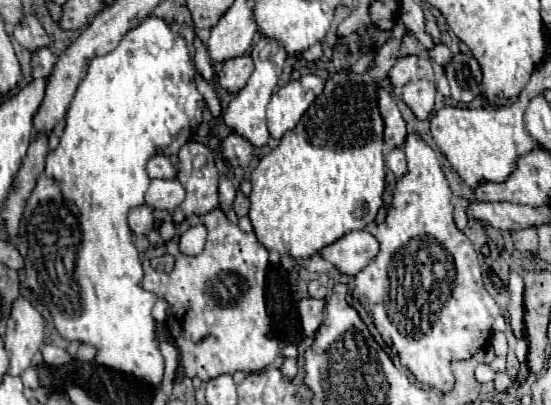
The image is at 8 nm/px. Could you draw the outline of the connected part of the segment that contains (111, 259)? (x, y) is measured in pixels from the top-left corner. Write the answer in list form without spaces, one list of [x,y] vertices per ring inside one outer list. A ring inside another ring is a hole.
[[[146,17],[138,27],[134,27],[132,31],[128,31],[122,41],[118,43],[118,47],[114,51],[110,51],[108,55],[100,55],[100,57],[94,57],[88,65],[88,73],[86,77],[80,81],[78,89],[76,89],[76,95],[70,103],[70,109],[66,113],[66,129],[64,129],[64,135],[60,137],[60,145],[56,151],[48,153],[46,155],[46,169],[44,169],[44,175],[38,177],[36,181],[36,187],[24,207],[24,215],[22,215],[22,221],[20,221],[20,233],[18,233],[18,251],[20,255],[24,257],[26,261],[26,267],[24,267],[24,273],[26,273],[26,285],[38,295],[38,299],[42,301],[42,305],[46,305],[52,313],[52,319],[54,319],[54,325],[58,329],[58,333],[68,339],[68,341],[82,341],[86,345],[94,345],[98,347],[98,355],[96,355],[96,361],[100,365],[106,365],[106,367],[112,367],[112,369],[118,369],[118,371],[124,371],[128,375],[134,375],[134,377],[140,377],[142,381],[158,387],[162,383],[162,375],[164,375],[164,359],[160,355],[160,349],[158,349],[158,341],[154,337],[154,319],[150,315],[154,303],[156,303],[156,295],[152,295],[150,291],[144,291],[138,283],[142,279],[142,263],[140,263],[140,255],[132,243],[132,231],[128,227],[128,211],[132,207],[138,207],[138,205],[144,205],[144,195],[148,191],[148,173],[146,173],[146,163],[148,163],[148,147],[150,145],[156,145],[158,153],[156,155],[178,155],[180,147],[184,143],[188,143],[192,137],[192,133],[196,133],[196,129],[200,127],[202,123],[202,111],[204,111],[204,99],[202,95],[198,93],[196,89],[196,67],[194,67],[194,61],[192,61],[192,55],[188,53],[188,45],[186,45],[186,39],[172,31],[168,27],[168,23],[160,17]],[[148,93],[150,93],[150,101],[154,101],[152,97],[158,97],[162,95],[164,97],[164,103],[166,105],[154,105],[154,143],[148,143]]]

